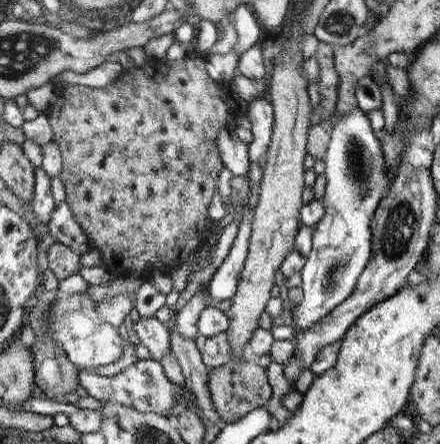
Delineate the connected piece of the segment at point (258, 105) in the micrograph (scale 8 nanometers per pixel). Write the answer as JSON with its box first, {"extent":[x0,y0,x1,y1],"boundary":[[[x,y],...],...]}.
{"extent":[246,96,274,163],"boundary":[[[262,96],[255,97],[248,104],[246,116],[250,120],[254,137],[249,146],[248,158],[254,163],[259,162],[269,149],[274,131],[274,114],[272,104]]]}

